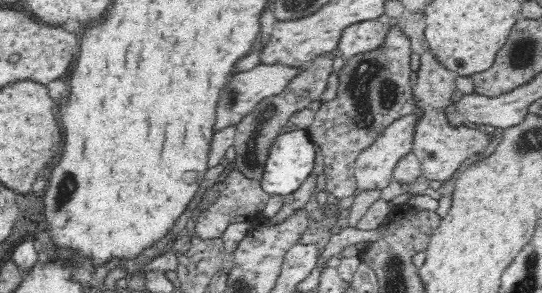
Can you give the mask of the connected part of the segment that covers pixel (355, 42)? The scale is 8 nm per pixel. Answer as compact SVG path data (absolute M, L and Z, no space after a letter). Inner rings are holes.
M375 19L349 26L344 30L339 42L343 59L347 60L359 54L377 51L383 46L388 30L389 28Z

